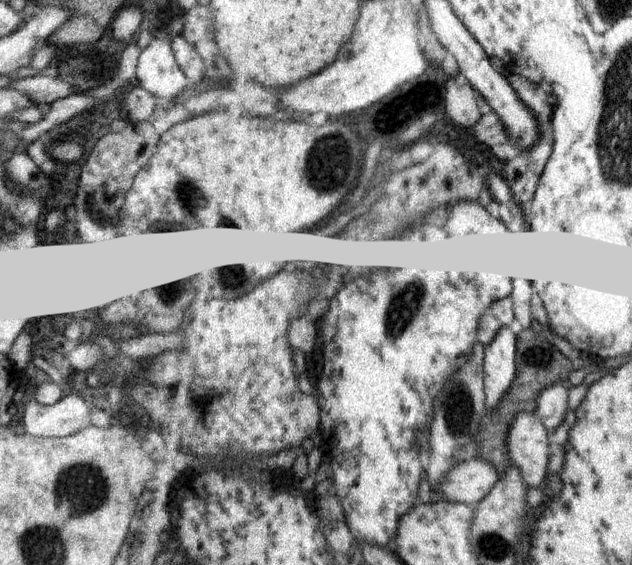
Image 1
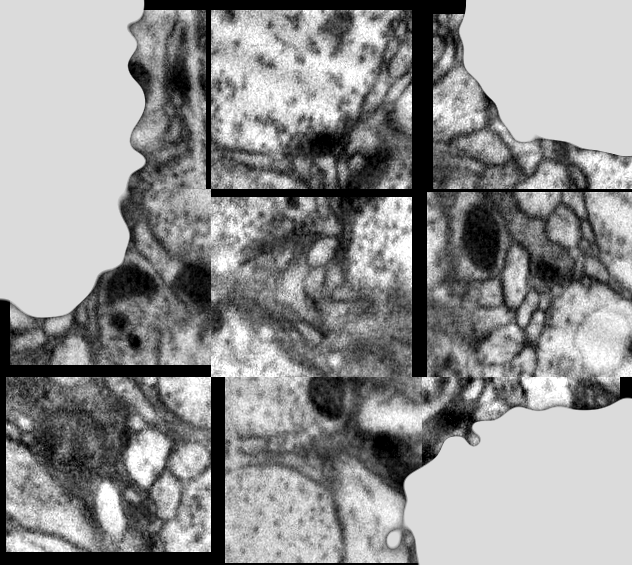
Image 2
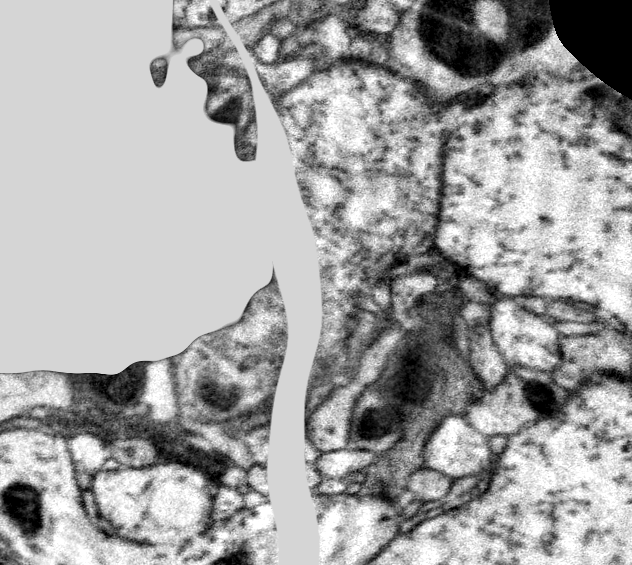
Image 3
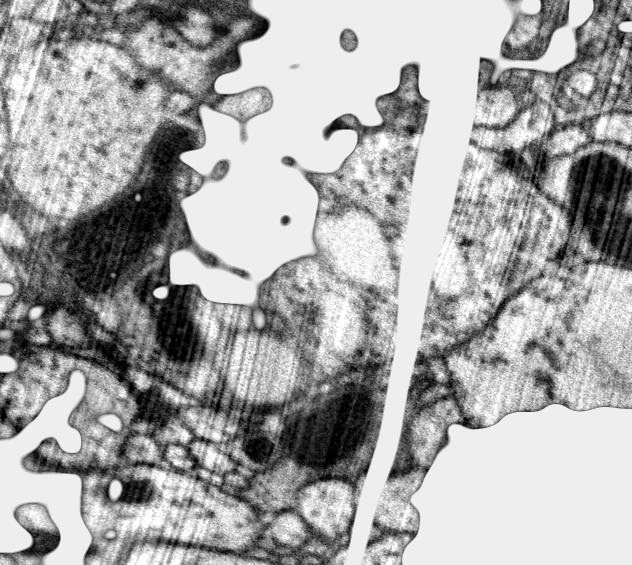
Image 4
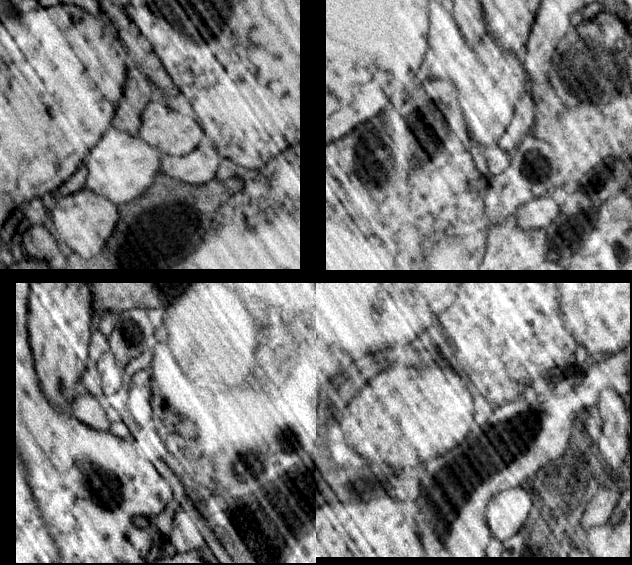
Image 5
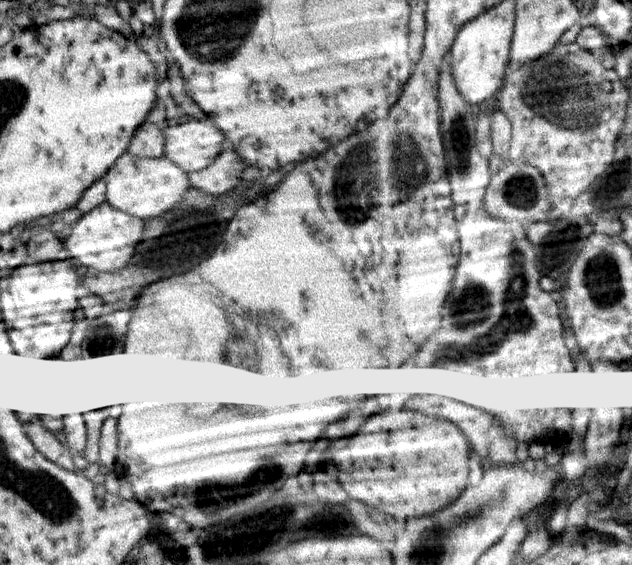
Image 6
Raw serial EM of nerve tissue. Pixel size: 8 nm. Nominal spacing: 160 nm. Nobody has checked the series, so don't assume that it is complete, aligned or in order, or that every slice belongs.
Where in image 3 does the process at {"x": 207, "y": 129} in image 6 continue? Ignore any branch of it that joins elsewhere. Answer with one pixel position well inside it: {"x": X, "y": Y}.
{"x": 521, "y": 338}

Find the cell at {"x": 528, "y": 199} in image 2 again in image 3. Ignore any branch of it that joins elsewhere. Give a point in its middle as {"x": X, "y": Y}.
{"x": 455, "y": 448}

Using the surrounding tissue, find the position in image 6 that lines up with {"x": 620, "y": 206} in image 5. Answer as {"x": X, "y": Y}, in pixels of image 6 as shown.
{"x": 604, "y": 229}

